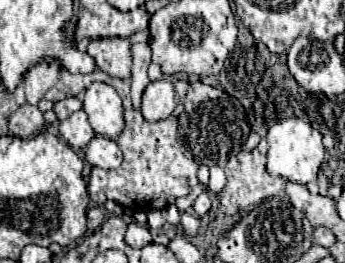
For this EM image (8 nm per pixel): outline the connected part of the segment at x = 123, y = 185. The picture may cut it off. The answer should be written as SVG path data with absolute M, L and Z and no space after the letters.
M126 110L124 120L126 126L118 138L118 146L124 154L122 164L116 170L92 168L88 182L90 198L98 206L102 206L106 200L114 200L124 208L150 212L150 210L162 210L174 204L176 198L186 196L190 188L198 184L196 178L198 164L186 158L180 150L176 136L178 120L170 116L160 122L148 122L140 114L140 110Z

